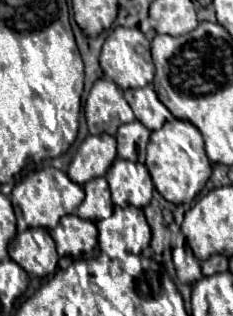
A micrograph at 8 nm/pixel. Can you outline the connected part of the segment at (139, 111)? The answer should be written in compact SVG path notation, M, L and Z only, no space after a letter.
M146 85L146 87L140 87L140 89L126 89L124 97L126 97L128 105L132 107L134 117L142 125L146 125L150 131L160 129L166 121L174 119L172 113L158 99L158 95L156 95L152 85Z

